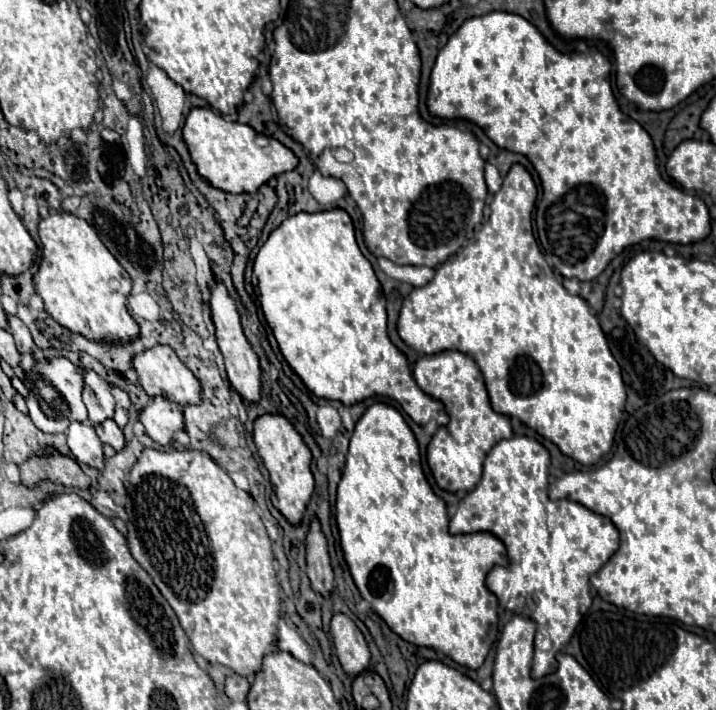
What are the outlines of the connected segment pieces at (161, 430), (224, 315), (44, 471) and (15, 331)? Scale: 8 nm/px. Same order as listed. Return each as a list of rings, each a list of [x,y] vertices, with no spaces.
[[[162,394],[154,396],[150,400],[148,406],[144,406],[140,410],[140,422],[146,428],[146,434],[166,446],[172,442],[172,434],[174,430],[182,430],[184,422],[182,422],[182,406],[176,402],[170,402],[168,398],[164,398]]]
[[[216,282],[214,288],[210,290],[210,310],[212,310],[212,320],[214,320],[214,326],[216,326],[216,338],[218,338],[220,352],[224,356],[224,368],[226,368],[226,378],[228,378],[230,386],[242,396],[242,400],[246,400],[250,404],[258,404],[260,402],[260,390],[262,390],[258,356],[250,348],[250,344],[248,344],[248,340],[242,332],[240,316],[236,312],[234,300],[228,296],[222,282]]]
[[[58,450],[52,454],[34,454],[26,462],[18,466],[20,480],[24,486],[32,488],[36,482],[50,478],[56,484],[62,486],[76,486],[76,488],[90,488],[90,478],[82,472],[78,462],[70,456],[62,456]]]
[[[8,314],[8,332],[12,334],[12,338],[16,342],[16,348],[20,352],[30,352],[34,348],[34,342],[32,342],[32,336],[30,336],[28,328],[14,314]]]

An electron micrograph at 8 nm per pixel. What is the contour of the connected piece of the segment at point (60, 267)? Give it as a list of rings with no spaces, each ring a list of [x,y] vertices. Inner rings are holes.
[[[54,212],[38,222],[38,234],[42,242],[42,258],[38,272],[34,274],[34,286],[40,298],[44,300],[46,312],[62,326],[66,326],[72,332],[78,332],[90,340],[124,340],[128,342],[138,334],[138,324],[132,320],[132,316],[126,310],[124,298],[132,288],[130,276],[126,270],[116,262],[116,258],[108,252],[108,248],[102,244],[98,234],[92,230],[92,226],[70,214],[70,212]]]

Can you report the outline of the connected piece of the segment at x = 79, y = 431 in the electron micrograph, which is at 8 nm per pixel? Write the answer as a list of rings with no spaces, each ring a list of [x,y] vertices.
[[[72,422],[66,430],[66,438],[68,438],[68,448],[72,450],[78,462],[84,462],[98,470],[104,468],[102,442],[94,434],[94,428],[88,422]]]

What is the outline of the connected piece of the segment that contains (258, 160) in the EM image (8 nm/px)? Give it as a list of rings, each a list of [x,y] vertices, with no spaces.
[[[192,108],[186,116],[182,136],[198,174],[210,186],[228,194],[254,192],[270,178],[294,170],[298,166],[298,158],[278,140],[258,134],[246,124],[226,122],[218,112],[210,108]]]

